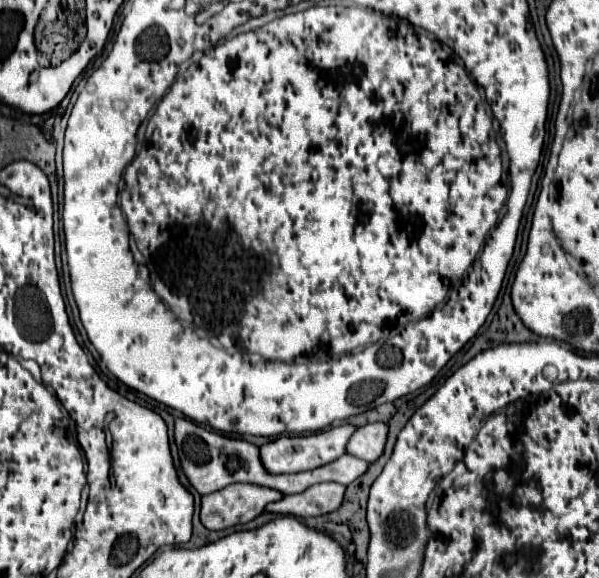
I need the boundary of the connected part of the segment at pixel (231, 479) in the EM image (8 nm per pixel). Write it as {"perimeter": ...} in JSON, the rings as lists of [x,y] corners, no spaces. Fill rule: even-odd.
{"perimeter":[[[175,419],[175,445],[177,445],[177,453],[179,453],[179,461],[181,461],[181,469],[187,477],[187,481],[191,483],[193,489],[197,489],[197,493],[203,495],[211,495],[219,489],[225,489],[227,485],[233,483],[253,483],[253,485],[261,485],[261,487],[269,487],[275,489],[283,495],[293,495],[293,493],[301,493],[305,489],[309,489],[315,483],[341,483],[341,485],[349,485],[353,483],[359,475],[363,475],[369,467],[369,463],[353,457],[353,455],[343,455],[333,463],[327,463],[323,467],[317,467],[315,471],[303,471],[303,473],[291,473],[291,475],[269,475],[261,461],[259,461],[259,447],[255,447],[253,443],[247,443],[243,439],[231,439],[225,435],[219,435],[217,431],[205,429],[189,419]]]}

